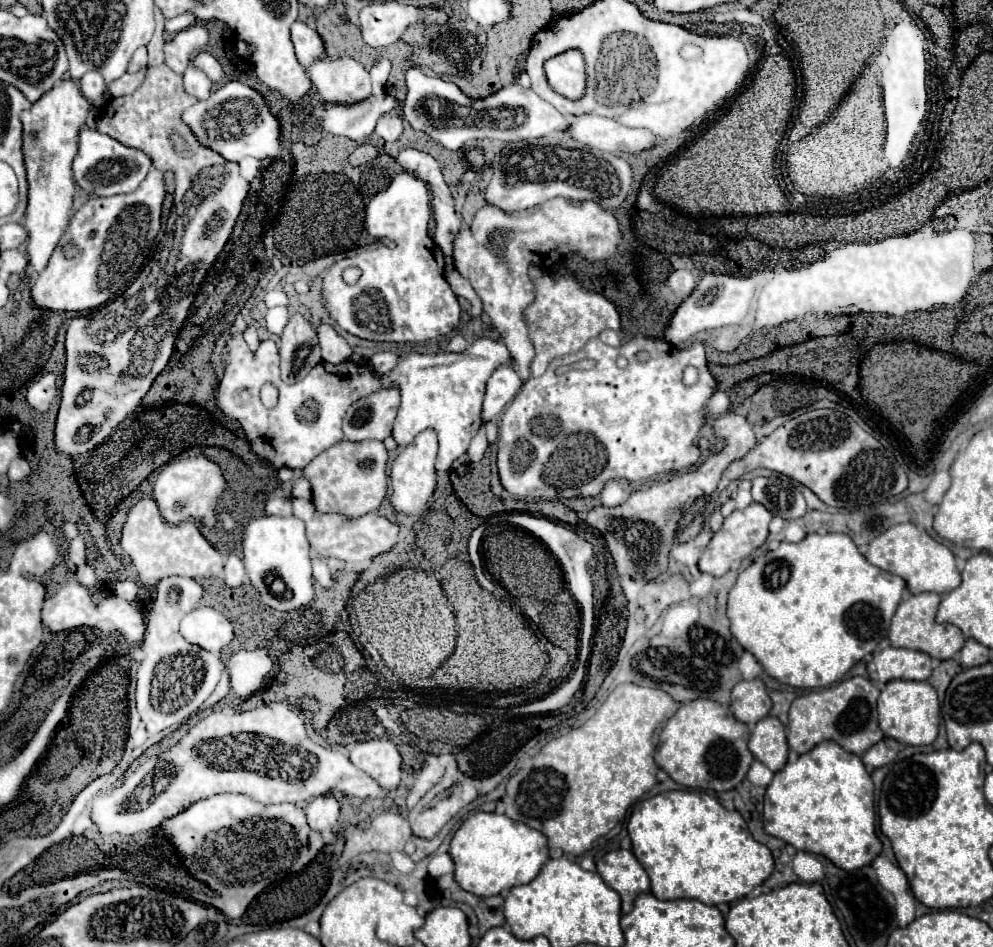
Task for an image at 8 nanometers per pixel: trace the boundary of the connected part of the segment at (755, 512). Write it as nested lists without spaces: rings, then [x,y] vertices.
[[[751,504],[743,510],[735,510],[731,516],[725,518],[723,526],[713,534],[711,542],[707,544],[707,548],[703,550],[701,558],[699,558],[699,570],[707,572],[711,576],[723,576],[729,572],[731,564],[735,560],[743,560],[749,554],[753,554],[765,540],[769,534],[769,522],[771,522],[771,512],[767,512],[767,508],[763,508],[761,504]]]

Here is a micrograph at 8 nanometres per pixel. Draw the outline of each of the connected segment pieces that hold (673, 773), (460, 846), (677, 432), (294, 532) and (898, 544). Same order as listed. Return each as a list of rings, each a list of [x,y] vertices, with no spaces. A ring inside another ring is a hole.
[[[691,700],[681,704],[675,716],[665,724],[655,762],[681,786],[713,792],[733,790],[747,774],[755,760],[747,748],[749,728],[733,718],[731,710],[715,700]]]
[[[477,812],[469,816],[451,840],[449,854],[455,862],[455,880],[477,896],[495,896],[513,886],[529,884],[549,858],[547,836],[505,814]]]
[[[635,336],[621,348],[613,348],[603,344],[599,338],[589,340],[577,354],[553,360],[543,376],[531,376],[527,382],[523,382],[515,400],[511,400],[511,404],[505,408],[497,442],[497,466],[501,484],[515,498],[565,500],[597,496],[605,482],[611,478],[649,480],[657,474],[685,470],[701,460],[701,452],[695,442],[699,438],[701,426],[705,424],[703,404],[715,390],[717,382],[707,370],[703,344],[693,344],[687,350],[677,350],[669,342]],[[637,352],[647,352],[649,360],[639,362],[635,358]],[[619,356],[627,358],[625,368],[617,366]],[[581,358],[593,358],[597,360],[597,366],[591,370],[569,370],[561,376],[555,374],[557,366],[571,364]],[[685,366],[695,366],[699,370],[697,384],[683,386],[681,374]]]
[[[261,516],[253,518],[245,528],[243,538],[243,564],[251,578],[251,584],[259,590],[261,600],[275,610],[297,610],[313,600],[313,576],[309,560],[309,540],[305,536],[303,520]]]
[[[897,524],[889,530],[885,530],[883,534],[879,534],[867,548],[865,558],[891,572],[901,576],[911,594],[921,594],[921,592],[939,592],[939,594],[947,594],[951,590],[955,590],[961,584],[961,574],[955,566],[955,556],[953,552],[943,546],[941,542],[937,542],[935,538],[931,538],[923,528],[915,526],[915,524]]]

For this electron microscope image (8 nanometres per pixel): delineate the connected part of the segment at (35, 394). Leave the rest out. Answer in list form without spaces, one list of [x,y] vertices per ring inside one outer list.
[[[51,374],[41,376],[29,390],[27,390],[27,402],[37,410],[37,412],[45,412],[49,408],[49,404],[55,400],[57,396],[57,388],[55,388],[55,380]]]

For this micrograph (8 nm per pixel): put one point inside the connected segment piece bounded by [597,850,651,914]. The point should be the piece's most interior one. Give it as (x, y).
(620, 869)

